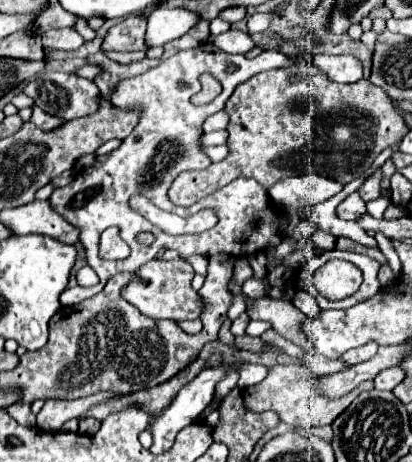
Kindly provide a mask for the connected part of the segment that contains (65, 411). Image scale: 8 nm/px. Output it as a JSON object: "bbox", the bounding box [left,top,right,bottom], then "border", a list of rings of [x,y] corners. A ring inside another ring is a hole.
{"bbox":[38,394,118,432],"border":[[[92,394],[88,398],[80,398],[80,400],[72,400],[72,402],[64,402],[64,400],[46,400],[42,412],[38,414],[38,424],[42,422],[44,416],[50,416],[50,432],[58,432],[60,426],[72,418],[78,418],[80,414],[84,414],[90,406],[100,404],[112,396],[118,394]]]}

